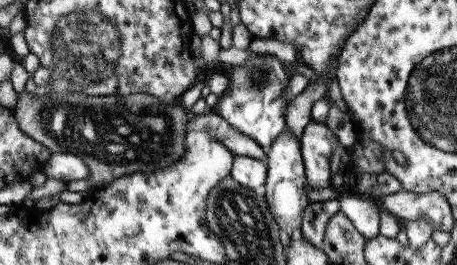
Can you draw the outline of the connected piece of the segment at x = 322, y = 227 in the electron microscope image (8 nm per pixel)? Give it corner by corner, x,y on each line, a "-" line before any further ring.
339,198
330,201
309,203
303,211
303,220
300,226
305,239
311,241
317,249
321,249
325,238
327,223
333,214
340,211

